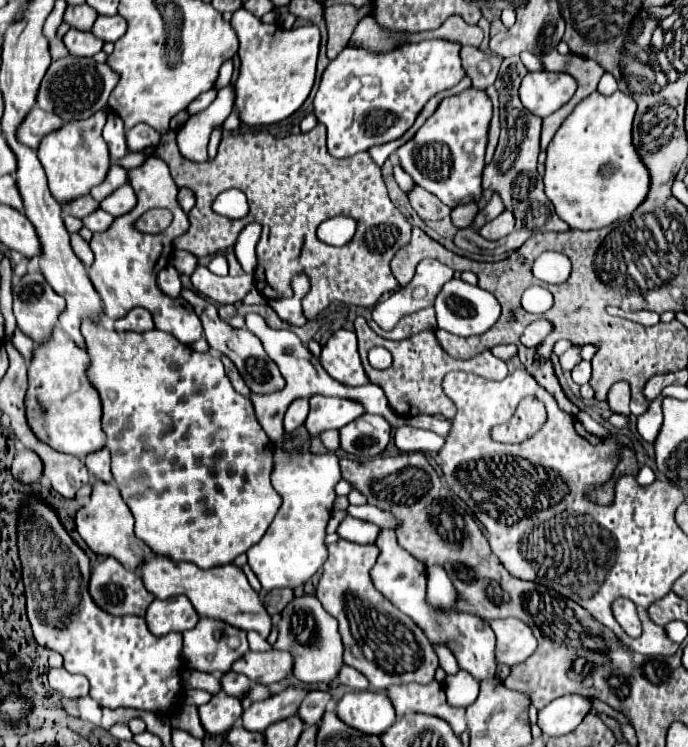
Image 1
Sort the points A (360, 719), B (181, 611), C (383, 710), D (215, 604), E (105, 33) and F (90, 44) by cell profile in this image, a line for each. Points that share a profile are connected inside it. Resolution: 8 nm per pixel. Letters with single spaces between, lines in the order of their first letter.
A C
B
D
E
F

